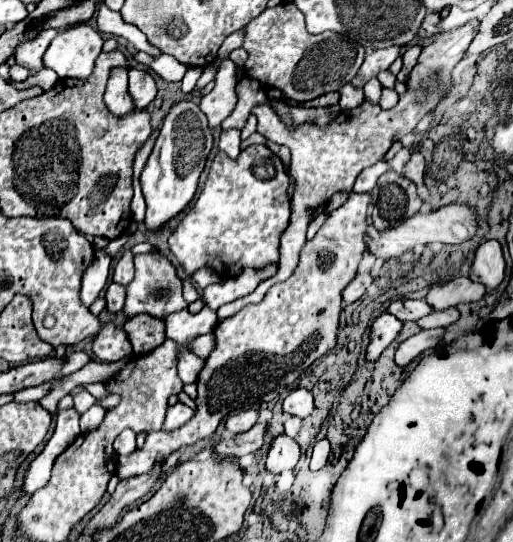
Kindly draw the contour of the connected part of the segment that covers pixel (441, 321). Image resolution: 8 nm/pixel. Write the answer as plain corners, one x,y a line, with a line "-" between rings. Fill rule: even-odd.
448,307
446,311
432,311
432,313
428,313
428,317
418,319
416,323
422,329
434,329
434,327
448,327
456,321
458,321
458,311
454,307

